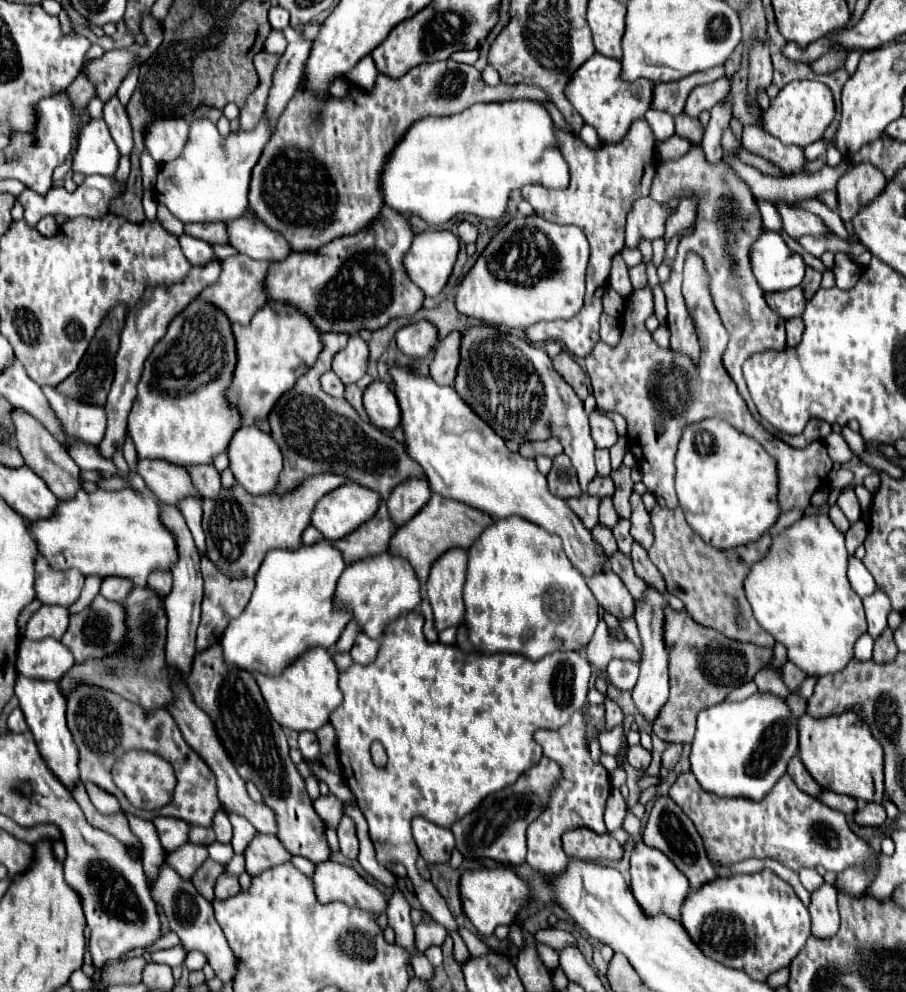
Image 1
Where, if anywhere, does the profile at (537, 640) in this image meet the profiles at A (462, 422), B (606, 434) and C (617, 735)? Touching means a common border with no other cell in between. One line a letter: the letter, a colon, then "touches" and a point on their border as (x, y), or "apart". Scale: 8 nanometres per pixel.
A: touches (551, 534)
B: apart
C: apart

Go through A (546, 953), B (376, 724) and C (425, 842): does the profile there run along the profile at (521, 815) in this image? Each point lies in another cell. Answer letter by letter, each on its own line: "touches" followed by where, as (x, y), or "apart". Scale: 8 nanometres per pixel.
A: apart
B: touches (496, 791)
C: touches (454, 837)

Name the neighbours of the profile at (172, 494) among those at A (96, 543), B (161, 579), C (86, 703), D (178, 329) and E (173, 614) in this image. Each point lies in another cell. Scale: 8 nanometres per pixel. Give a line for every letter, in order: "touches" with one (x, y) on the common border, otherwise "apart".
A: touches (154, 494)
B: apart
C: apart
D: touches (164, 461)
E: touches (170, 504)

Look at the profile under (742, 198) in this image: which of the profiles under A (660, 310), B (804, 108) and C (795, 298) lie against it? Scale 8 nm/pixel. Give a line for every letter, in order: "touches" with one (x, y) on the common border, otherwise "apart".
A: touches (666, 301)
B: apart
C: touches (771, 309)

